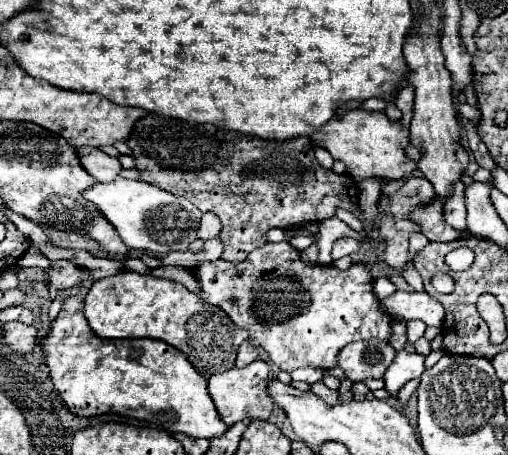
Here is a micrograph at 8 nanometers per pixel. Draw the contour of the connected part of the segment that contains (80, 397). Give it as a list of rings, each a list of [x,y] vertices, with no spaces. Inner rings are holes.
[[[68,297],[60,315],[54,319],[50,333],[42,341],[46,365],[54,381],[54,389],[60,391],[64,405],[84,417],[94,417],[102,413],[118,413],[138,419],[150,427],[164,429],[170,433],[184,433],[186,437],[220,437],[228,431],[228,425],[222,421],[216,411],[210,393],[208,379],[188,361],[188,357],[174,349],[168,343],[156,339],[100,339],[88,327],[88,321],[82,313],[82,297]]]

